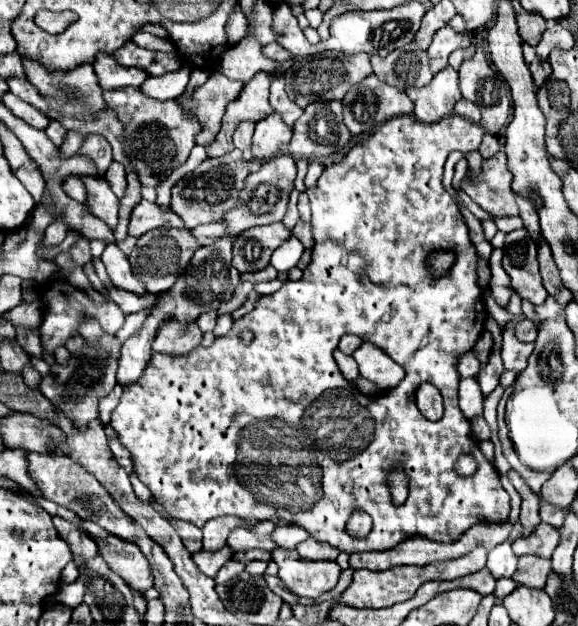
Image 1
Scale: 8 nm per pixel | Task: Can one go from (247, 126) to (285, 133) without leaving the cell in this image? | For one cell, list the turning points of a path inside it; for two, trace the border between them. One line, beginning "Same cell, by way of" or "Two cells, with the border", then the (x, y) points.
Two cells, with the border (255, 160), (251, 150), (251, 146), (254, 127), (256, 126), (256, 123)

